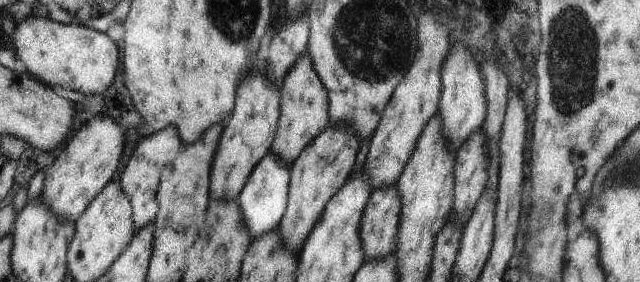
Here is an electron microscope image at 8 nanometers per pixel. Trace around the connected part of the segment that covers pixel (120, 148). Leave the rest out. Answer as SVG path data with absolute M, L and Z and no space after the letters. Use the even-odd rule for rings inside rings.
M110 117L94 119L72 139L74 141L68 141L62 157L49 167L43 195L44 203L54 209L60 219L77 223L102 191L115 181L114 175L118 174L116 170L122 165L125 143L122 127Z

